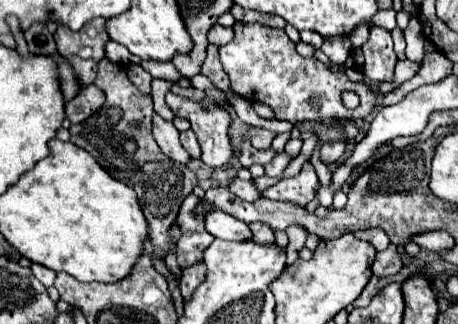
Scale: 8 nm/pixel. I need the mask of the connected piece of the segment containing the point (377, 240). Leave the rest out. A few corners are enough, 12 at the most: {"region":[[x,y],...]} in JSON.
{"region":[[364,229],[354,233],[358,239],[370,241],[378,251],[390,245],[380,229]]}

